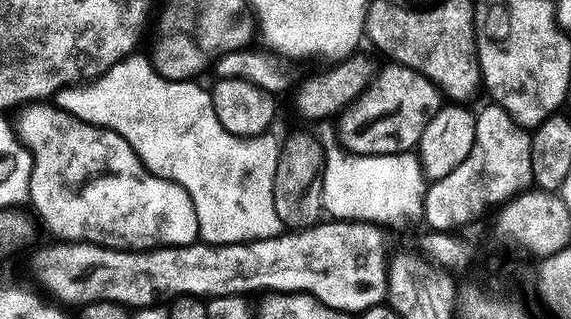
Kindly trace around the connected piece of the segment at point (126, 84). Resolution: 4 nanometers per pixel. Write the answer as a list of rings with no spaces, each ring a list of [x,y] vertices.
[[[133,55],[124,58],[114,67],[110,67],[104,72],[104,76],[96,78],[95,81],[87,84],[85,87],[69,87],[62,89],[55,94],[54,104],[58,109],[65,109],[70,115],[82,119],[91,125],[101,125],[103,129],[114,131],[130,143],[130,147],[137,153],[144,166],[155,177],[161,177],[167,181],[172,181],[180,185],[186,191],[186,195],[192,201],[192,206],[198,219],[200,228],[199,240],[205,245],[241,245],[244,241],[262,241],[271,237],[278,237],[282,232],[282,226],[278,219],[278,211],[274,211],[274,183],[276,182],[276,168],[280,158],[281,142],[276,142],[271,134],[261,134],[259,137],[236,137],[222,123],[218,123],[218,115],[214,115],[214,103],[212,94],[207,88],[203,89],[200,85],[195,85],[195,80],[167,81],[158,73],[147,56]]]

